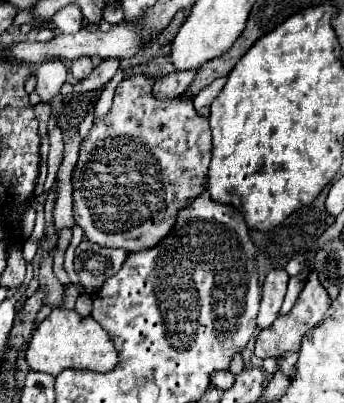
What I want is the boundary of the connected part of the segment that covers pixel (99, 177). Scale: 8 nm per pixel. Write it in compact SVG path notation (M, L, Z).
M131 76L117 86L113 108L103 120L95 120L91 134L81 144L79 162L73 172L73 214L87 240L107 248L145 250L163 240L175 224L181 208L205 188L211 158L209 120L195 112L191 100L157 100L151 94L151 80Z

